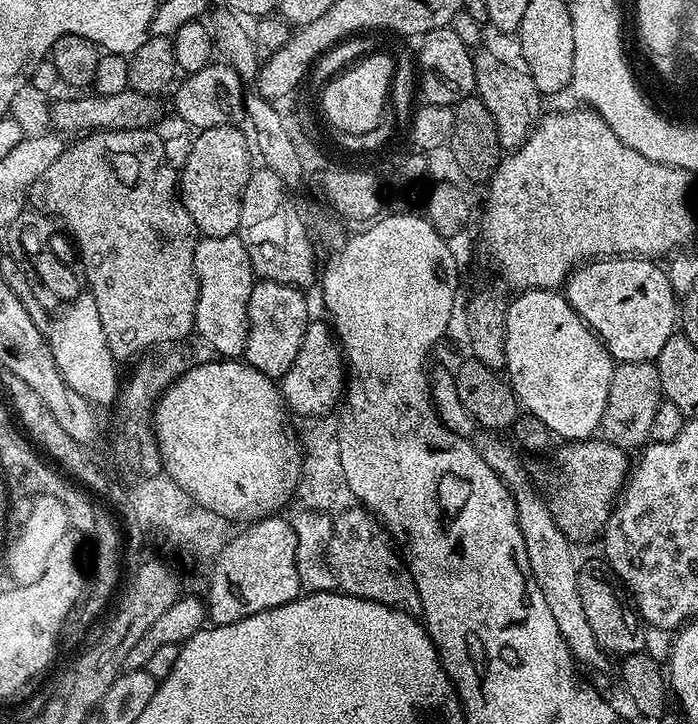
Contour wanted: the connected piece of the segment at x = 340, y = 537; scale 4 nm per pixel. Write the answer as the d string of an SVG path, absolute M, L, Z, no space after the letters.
M351 506L333 519L333 532L329 540L327 565L332 568L339 591L373 600L400 612L420 612L418 590L414 586L408 566L401 553L388 545L389 533L383 524L363 506Z

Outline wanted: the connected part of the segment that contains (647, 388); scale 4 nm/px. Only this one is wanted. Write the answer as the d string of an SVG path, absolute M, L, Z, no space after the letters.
M625 360L617 363L612 369L610 394L606 394L606 410L602 410L599 435L608 443L625 450L647 445L650 426L654 426L654 414L663 399L662 378L653 361Z

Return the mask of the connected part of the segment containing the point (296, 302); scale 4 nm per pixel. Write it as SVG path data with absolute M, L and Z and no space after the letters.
M257 279L252 286L248 303L248 337L244 347L243 359L254 370L262 370L270 379L279 381L294 366L302 338L306 334L310 317L308 317L308 300L301 289L294 284L283 284L273 280Z

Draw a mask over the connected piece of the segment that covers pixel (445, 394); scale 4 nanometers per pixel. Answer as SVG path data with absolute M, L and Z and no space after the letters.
M440 370L432 376L432 399L436 408L436 413L444 425L467 440L479 450L480 457L500 479L508 485L512 491L512 496L516 500L516 513L518 514L519 529L522 530L524 555L527 571L532 580L542 591L542 596L546 599L546 606L550 609L550 614L554 617L554 622L558 625L559 633L562 634L563 641L572 654L572 659L580 665L584 660L589 663L586 668L590 672L604 672L612 674L614 666L611 666L609 655L598 646L597 639L593 636L590 622L587 621L586 610L582 607L581 599L578 595L578 562L574 560L572 554L571 541L554 522L550 514L549 506L543 497L536 496L530 484L527 472L519 458L521 455L513 446L507 444L499 437L499 433L492 430L480 430L476 420L462 406L461 399L458 398L455 375L451 371Z

